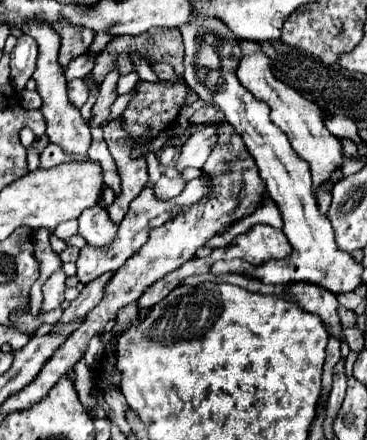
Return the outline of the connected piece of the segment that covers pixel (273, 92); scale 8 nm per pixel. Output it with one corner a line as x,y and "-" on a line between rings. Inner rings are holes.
239,40
239,48
241,48
241,62
237,68
237,78
239,82
261,102
265,102
271,108
271,120
275,126
279,126
293,150
309,162
311,166
311,174
313,174
313,188
317,188
319,184
323,184
325,180
333,178
337,182
339,176
339,166
341,166
341,158
343,158
343,148
339,138
335,138
325,126
323,126
323,110
313,104
311,100
307,100
305,96
301,96
297,90
293,90
291,86
285,86
285,82
279,82
275,78
275,74
271,72
271,62
269,56
261,50
261,46
253,40

